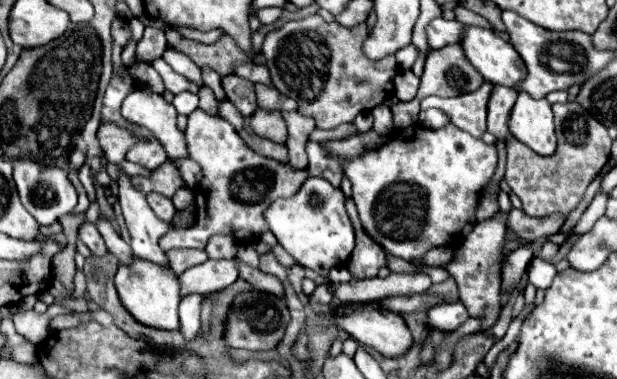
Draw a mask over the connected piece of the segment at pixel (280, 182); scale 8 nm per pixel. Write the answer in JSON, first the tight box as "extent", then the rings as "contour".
{"extent":[158,108,308,252],"contour":[[[200,108],[188,116],[186,136],[190,158],[202,166],[202,182],[194,192],[198,214],[194,228],[170,228],[160,238],[158,244],[164,252],[172,248],[204,248],[208,238],[214,234],[232,234],[242,244],[256,242],[258,236],[268,230],[262,216],[264,208],[268,208],[268,204],[276,198],[296,194],[296,188],[300,188],[300,184],[308,178],[306,170],[294,170],[290,164],[280,164],[274,158],[254,152],[244,144],[244,140],[240,140],[228,122]]]}

